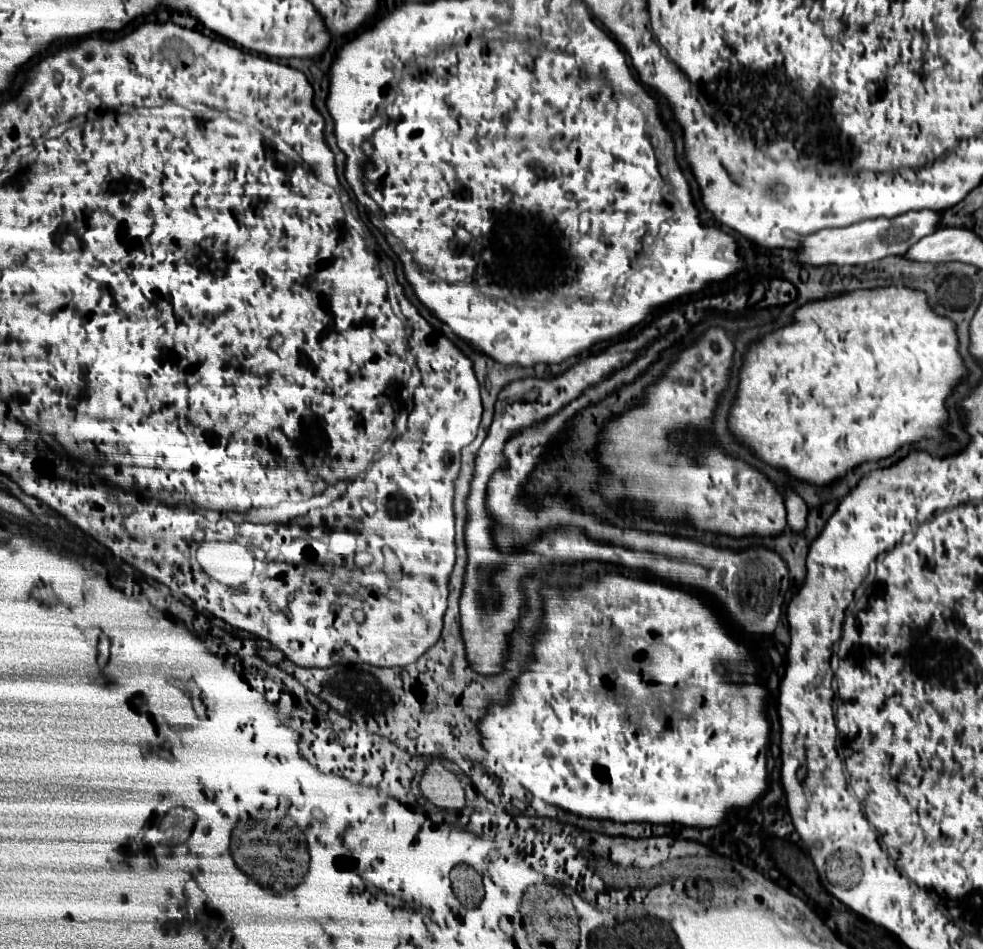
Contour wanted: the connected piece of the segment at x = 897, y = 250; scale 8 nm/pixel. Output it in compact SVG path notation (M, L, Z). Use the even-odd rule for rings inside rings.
M919 210L905 212L897 218L873 218L865 222L857 222L847 228L831 228L819 230L809 238L801 238L801 262L809 264L867 264L881 260L889 254L905 254L913 242L919 242L923 236L933 234L939 228L943 212L937 210Z

